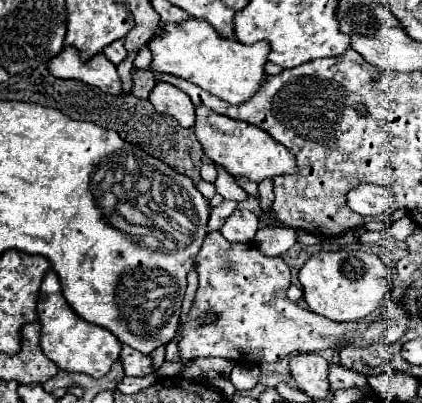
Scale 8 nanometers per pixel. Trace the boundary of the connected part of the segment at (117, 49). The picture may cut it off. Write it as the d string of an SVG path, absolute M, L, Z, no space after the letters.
M117 39L115 43L111 43L103 53L109 57L111 63L119 65L119 63L127 57L127 49L125 49L125 45L123 45L123 39Z

